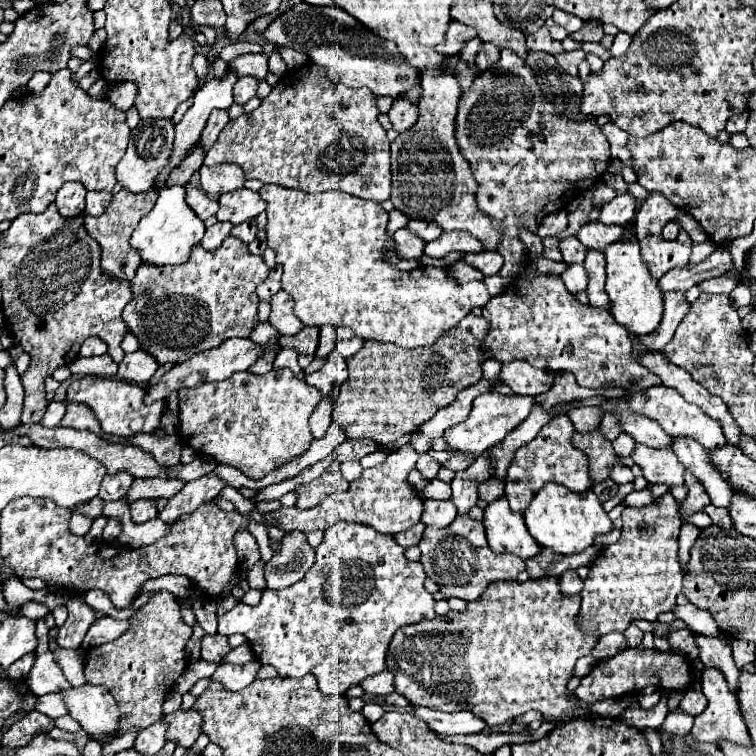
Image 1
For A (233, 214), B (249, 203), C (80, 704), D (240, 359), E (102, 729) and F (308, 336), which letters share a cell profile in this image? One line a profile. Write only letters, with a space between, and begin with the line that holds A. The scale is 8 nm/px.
A B
C E
D
F

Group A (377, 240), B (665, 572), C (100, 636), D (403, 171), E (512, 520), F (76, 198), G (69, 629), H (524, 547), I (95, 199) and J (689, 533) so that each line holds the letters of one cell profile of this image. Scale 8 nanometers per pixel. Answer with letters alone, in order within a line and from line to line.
A
B
C
D
E H
F
G
I
J

